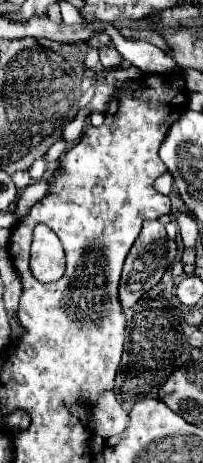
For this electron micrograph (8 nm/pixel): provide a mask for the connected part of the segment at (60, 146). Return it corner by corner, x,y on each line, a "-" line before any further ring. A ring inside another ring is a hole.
59,140
48,150
46,160
48,163
54,163
59,160
61,155
66,150
67,143
64,140

